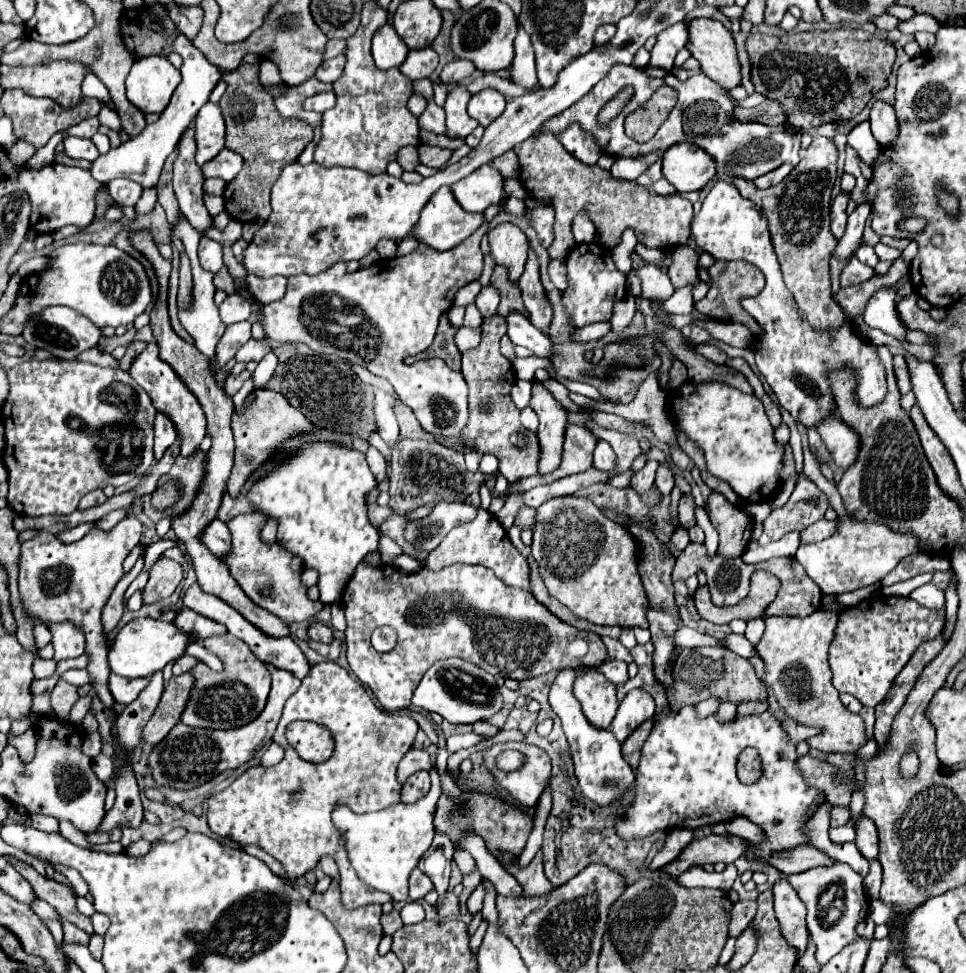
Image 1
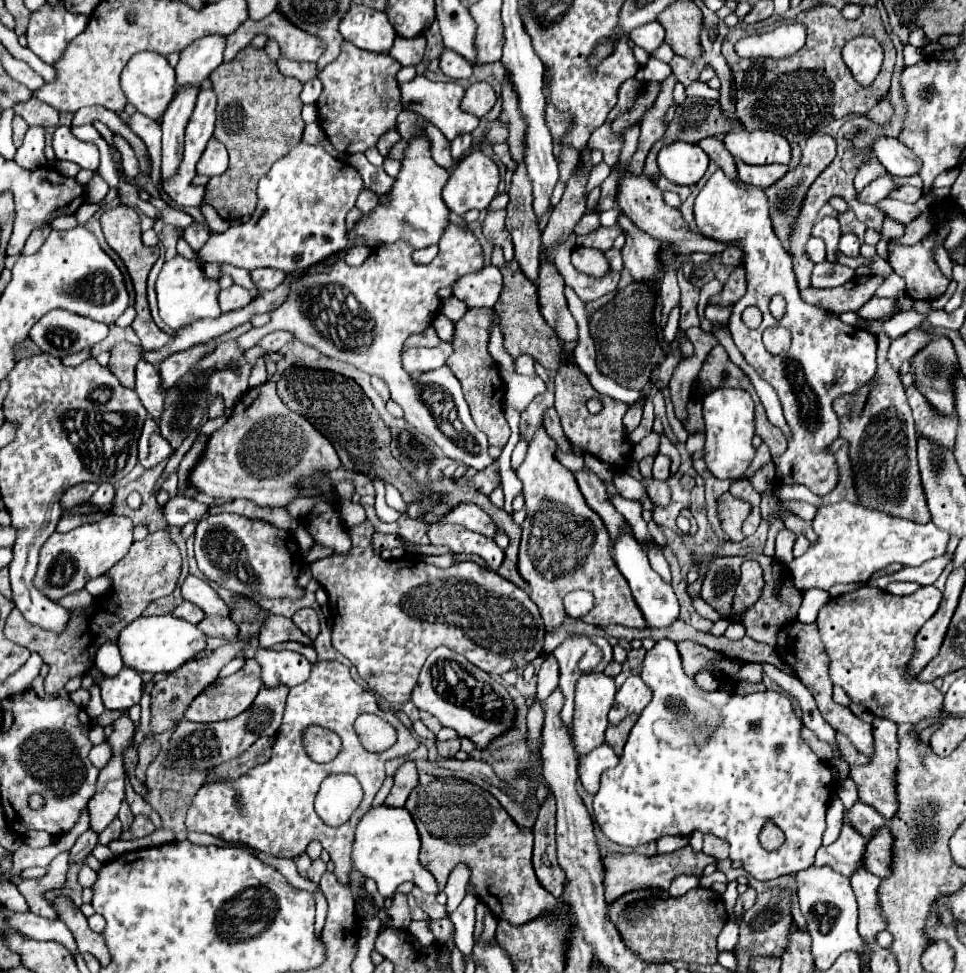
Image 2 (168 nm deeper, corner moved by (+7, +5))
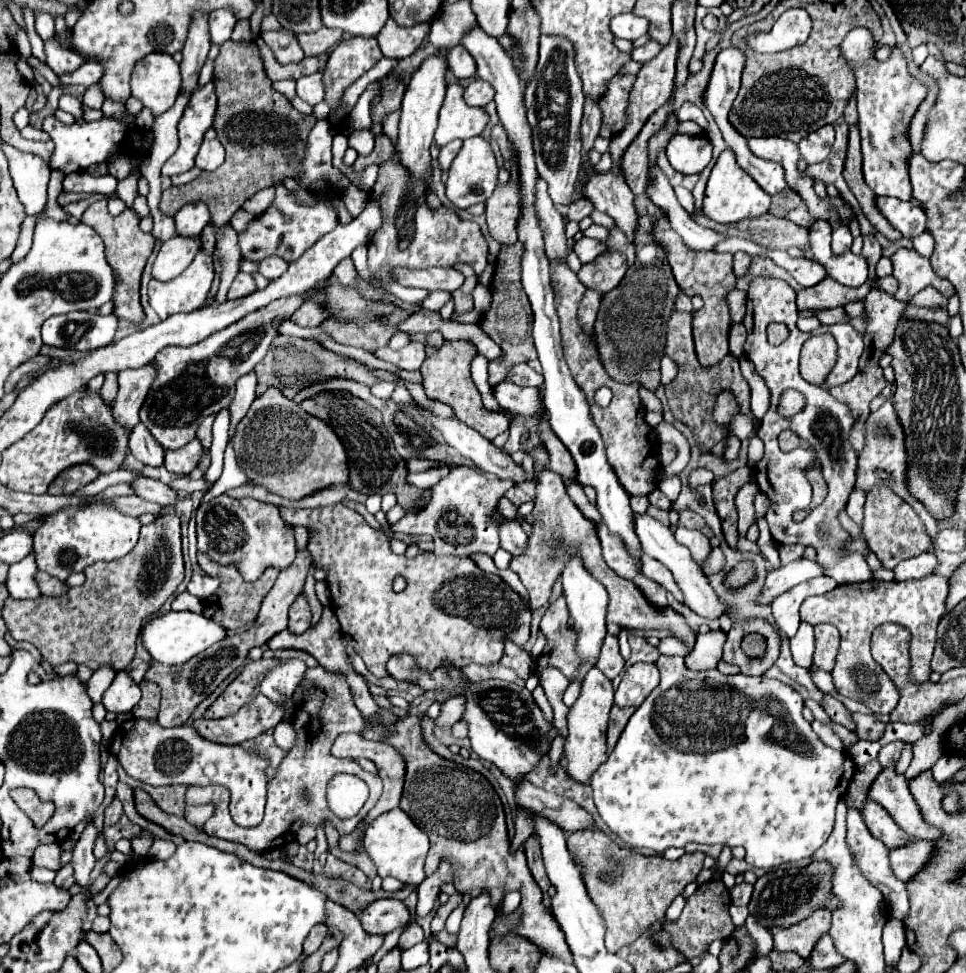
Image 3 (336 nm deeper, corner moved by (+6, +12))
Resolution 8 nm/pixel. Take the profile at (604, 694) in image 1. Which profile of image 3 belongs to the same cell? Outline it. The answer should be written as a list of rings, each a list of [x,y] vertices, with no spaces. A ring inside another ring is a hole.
[[[592,667],[582,683],[580,697],[570,709],[568,715],[568,731],[570,731],[570,741],[564,745],[564,769],[568,777],[572,777],[578,783],[590,783],[592,773],[608,759],[606,753],[606,725],[608,725],[608,713],[614,701],[614,689],[612,683],[602,675],[600,669]]]

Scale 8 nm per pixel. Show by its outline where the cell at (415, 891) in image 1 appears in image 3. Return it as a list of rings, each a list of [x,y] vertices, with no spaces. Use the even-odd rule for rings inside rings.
[[[380,899],[378,903],[366,907],[366,911],[360,915],[360,923],[368,935],[386,935],[396,927],[406,925],[408,919],[410,913],[398,899]]]

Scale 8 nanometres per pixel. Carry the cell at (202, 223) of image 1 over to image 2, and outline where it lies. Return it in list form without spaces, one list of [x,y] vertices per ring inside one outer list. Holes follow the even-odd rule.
[[[181,90],[163,116],[163,164],[161,176],[171,178],[177,174],[181,160],[183,160],[183,140],[185,140],[185,126],[193,112],[195,98],[199,90]]]

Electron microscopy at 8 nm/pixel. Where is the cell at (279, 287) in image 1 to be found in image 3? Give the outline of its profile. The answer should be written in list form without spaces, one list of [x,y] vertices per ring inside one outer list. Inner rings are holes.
[[[266,257],[266,259],[260,261],[258,267],[260,267],[260,273],[262,273],[266,279],[274,281],[274,279],[278,279],[278,277],[288,269],[288,263],[286,263],[282,257]]]

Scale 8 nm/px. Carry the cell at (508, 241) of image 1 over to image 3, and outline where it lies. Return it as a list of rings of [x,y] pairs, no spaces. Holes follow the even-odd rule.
[[[514,181],[498,183],[494,195],[486,201],[486,219],[490,235],[504,245],[518,241],[516,219],[518,219],[518,191]]]

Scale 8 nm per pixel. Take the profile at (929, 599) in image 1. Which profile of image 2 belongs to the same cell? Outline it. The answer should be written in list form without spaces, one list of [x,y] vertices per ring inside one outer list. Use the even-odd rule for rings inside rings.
[[[891,582],[887,586],[887,592],[895,594],[895,596],[907,596],[907,594],[913,594],[917,592],[921,586],[917,582]]]

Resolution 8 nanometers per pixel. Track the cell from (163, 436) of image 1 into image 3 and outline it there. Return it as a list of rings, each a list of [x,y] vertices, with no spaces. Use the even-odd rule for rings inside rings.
[[[138,423],[138,427],[134,427],[134,431],[130,433],[128,447],[130,447],[130,453],[144,465],[150,465],[150,467],[162,465],[164,449],[158,447],[154,439],[150,439],[150,433],[146,431],[146,427],[142,427],[142,423]]]

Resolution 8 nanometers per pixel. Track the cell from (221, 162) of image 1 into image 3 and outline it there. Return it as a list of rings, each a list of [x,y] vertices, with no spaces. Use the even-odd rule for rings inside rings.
[[[208,129],[202,141],[202,147],[196,155],[196,167],[202,171],[214,171],[224,163],[224,147],[216,139],[216,131]]]

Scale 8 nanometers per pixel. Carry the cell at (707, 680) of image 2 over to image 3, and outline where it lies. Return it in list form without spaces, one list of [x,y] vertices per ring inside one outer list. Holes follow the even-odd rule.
[[[710,631],[710,633],[698,635],[694,649],[684,657],[686,667],[694,669],[694,671],[714,669],[716,663],[722,659],[724,641],[726,641],[724,631]]]

